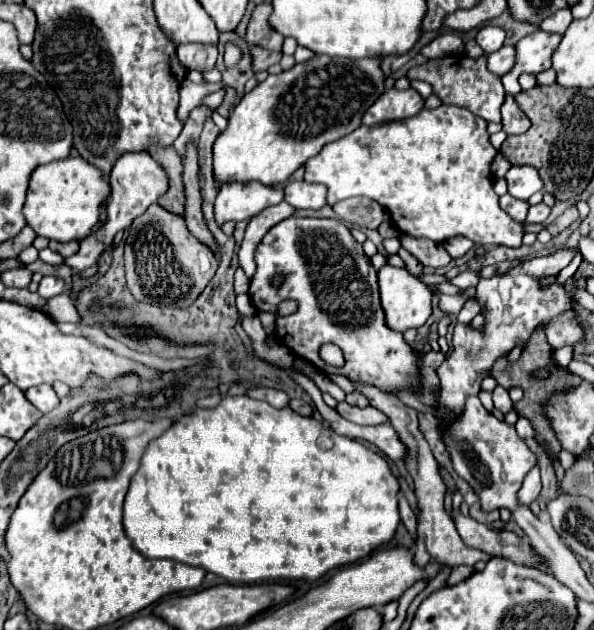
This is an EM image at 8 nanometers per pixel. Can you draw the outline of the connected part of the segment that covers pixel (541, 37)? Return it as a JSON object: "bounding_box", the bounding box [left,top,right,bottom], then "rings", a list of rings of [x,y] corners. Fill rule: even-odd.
{"bounding_box":[512,29,562,73],"rings":[[[536,29],[534,33],[522,37],[516,45],[518,59],[512,73],[540,73],[544,69],[550,69],[550,57],[554,55],[558,41],[562,41],[560,33],[546,33],[542,29]]]}

